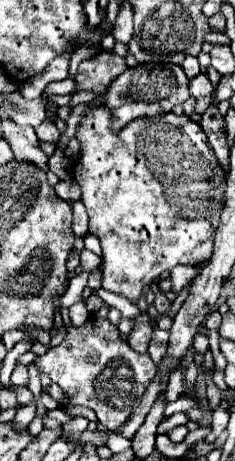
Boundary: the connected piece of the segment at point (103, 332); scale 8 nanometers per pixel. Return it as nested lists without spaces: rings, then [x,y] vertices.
[[[91,315],[81,327],[71,325],[63,343],[37,357],[35,365],[69,397],[67,407],[81,405],[93,409],[99,423],[105,427],[121,427],[127,421],[157,373],[157,365],[151,361],[149,353],[129,349],[129,343],[121,339],[119,329],[107,317],[99,315]]]

